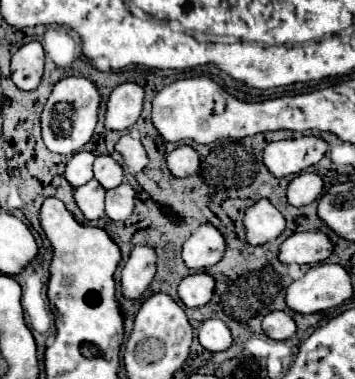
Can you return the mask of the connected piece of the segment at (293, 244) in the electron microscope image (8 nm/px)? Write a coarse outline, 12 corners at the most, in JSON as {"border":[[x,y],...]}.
{"border":[[299,232],[279,246],[283,264],[319,264],[329,258],[323,232]]}

